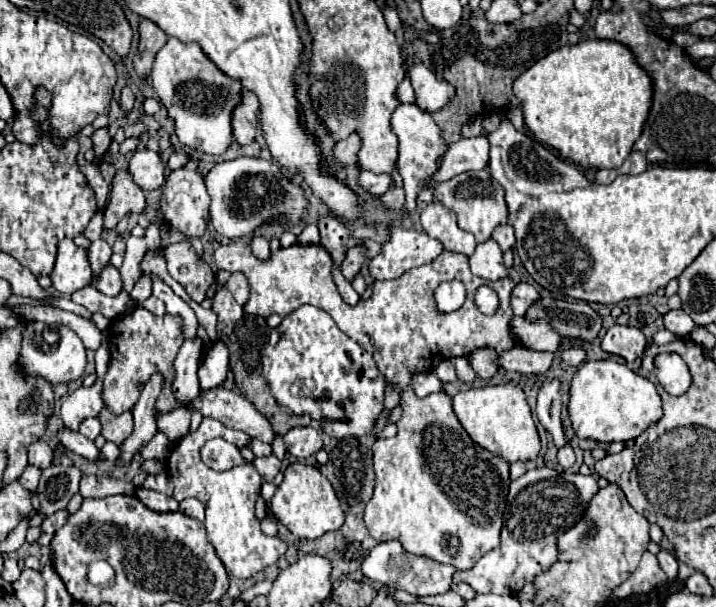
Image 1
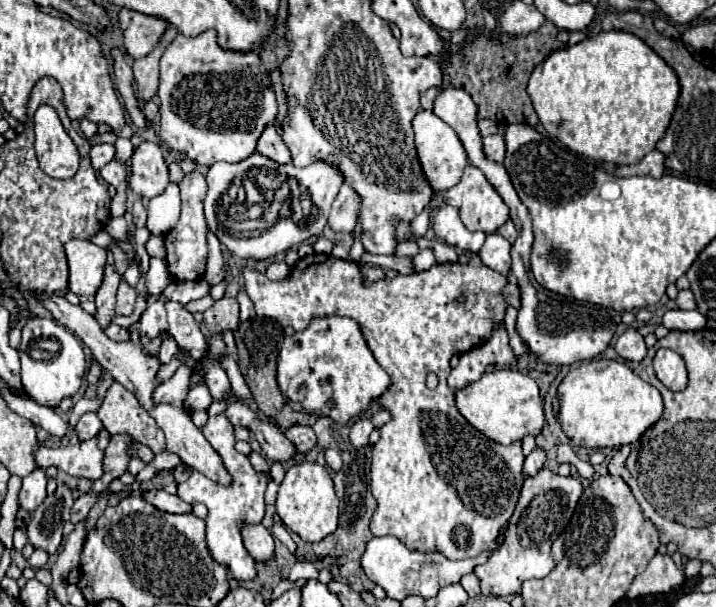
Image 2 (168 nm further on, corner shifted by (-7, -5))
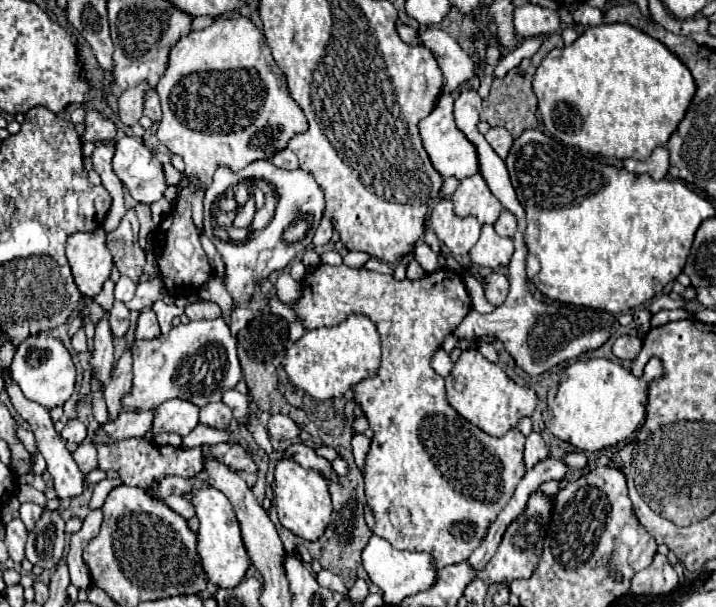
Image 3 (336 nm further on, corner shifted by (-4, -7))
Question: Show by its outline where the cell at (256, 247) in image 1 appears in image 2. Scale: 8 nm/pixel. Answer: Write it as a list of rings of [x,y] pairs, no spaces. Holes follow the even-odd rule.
[[[272,263],[266,271],[266,277],[270,281],[284,281],[290,275],[290,267],[286,263]]]

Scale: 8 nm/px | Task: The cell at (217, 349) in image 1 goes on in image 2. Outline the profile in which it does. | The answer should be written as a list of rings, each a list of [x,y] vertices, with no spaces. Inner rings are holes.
[[[192,387],[188,393],[186,393],[186,399],[184,399],[184,411],[190,413],[190,411],[200,411],[200,409],[208,409],[212,403],[212,397],[208,395],[208,387]]]

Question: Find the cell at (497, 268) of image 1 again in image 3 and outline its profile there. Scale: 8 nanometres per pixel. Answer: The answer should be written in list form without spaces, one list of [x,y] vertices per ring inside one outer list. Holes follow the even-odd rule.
[[[493,225],[481,227],[481,237],[475,247],[469,251],[471,263],[485,269],[507,267],[513,255],[513,241],[509,237],[499,237]]]

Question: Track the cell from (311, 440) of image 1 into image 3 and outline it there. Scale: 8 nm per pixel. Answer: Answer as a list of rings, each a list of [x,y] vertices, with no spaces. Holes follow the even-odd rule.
[[[271,415],[269,435],[277,441],[295,441],[301,433],[301,427],[291,421],[287,415]]]

